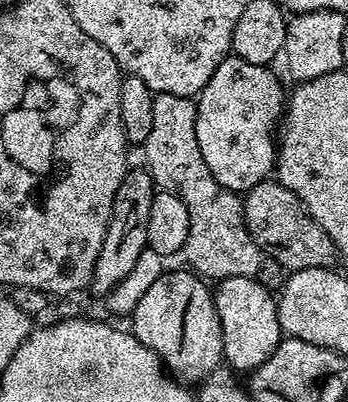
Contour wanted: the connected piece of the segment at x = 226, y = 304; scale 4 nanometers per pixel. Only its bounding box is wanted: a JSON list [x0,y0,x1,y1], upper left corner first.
[213,278,283,374]

